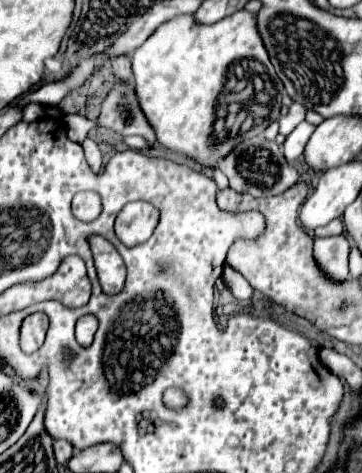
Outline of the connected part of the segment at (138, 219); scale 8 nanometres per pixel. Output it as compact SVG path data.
M135 202L119 212L119 218L115 220L115 234L125 246L141 244L153 234L157 218L159 214L153 206L145 202Z

